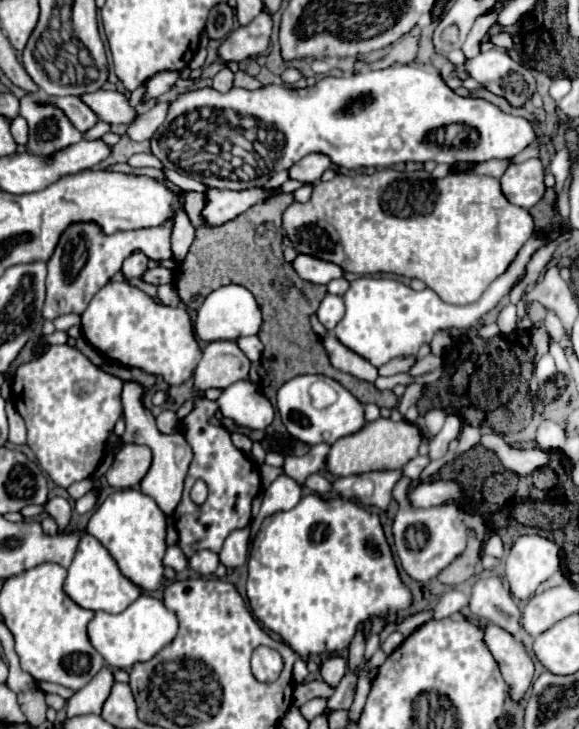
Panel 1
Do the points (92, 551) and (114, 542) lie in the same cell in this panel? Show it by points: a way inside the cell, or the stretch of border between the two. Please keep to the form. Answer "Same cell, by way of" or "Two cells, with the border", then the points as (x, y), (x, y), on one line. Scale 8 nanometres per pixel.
Two cells, with the border (85, 532), (97, 538), (105, 546), (109, 554), (115, 559), (123, 576), (129, 578), (135, 586), (139, 586), (143, 591)

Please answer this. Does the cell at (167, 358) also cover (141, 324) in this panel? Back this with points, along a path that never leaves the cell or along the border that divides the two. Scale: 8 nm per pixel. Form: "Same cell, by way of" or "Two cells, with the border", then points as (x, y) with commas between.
Same cell, by way of (163, 353), (141, 337)

